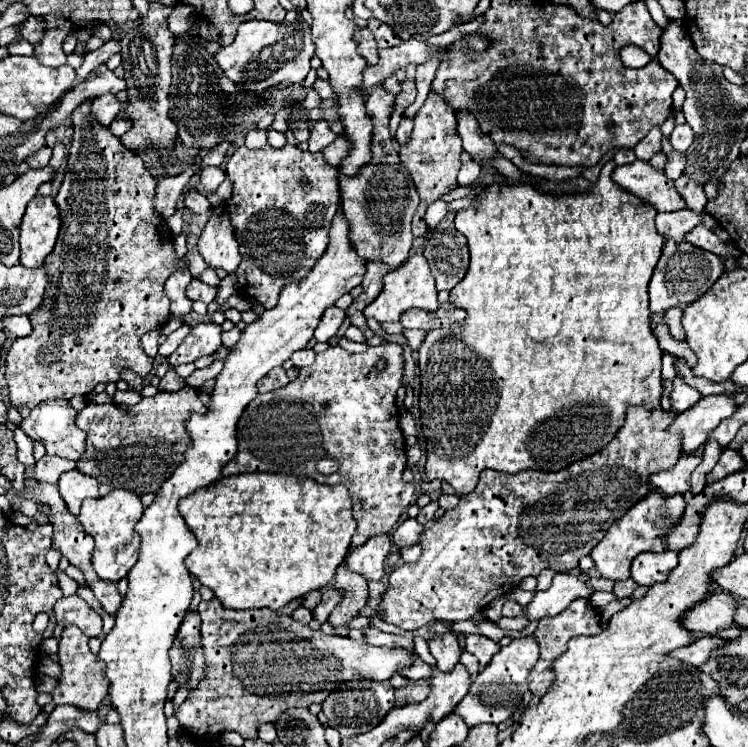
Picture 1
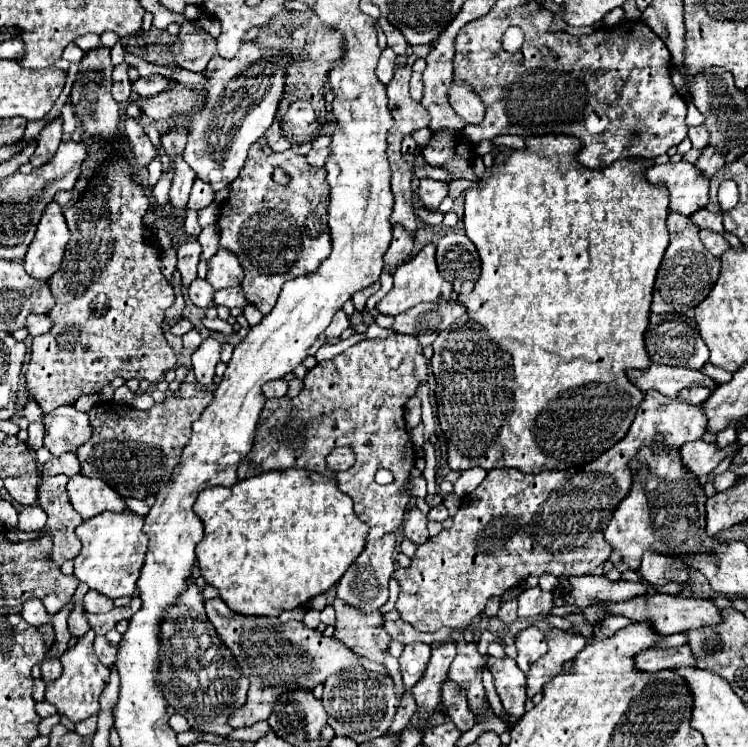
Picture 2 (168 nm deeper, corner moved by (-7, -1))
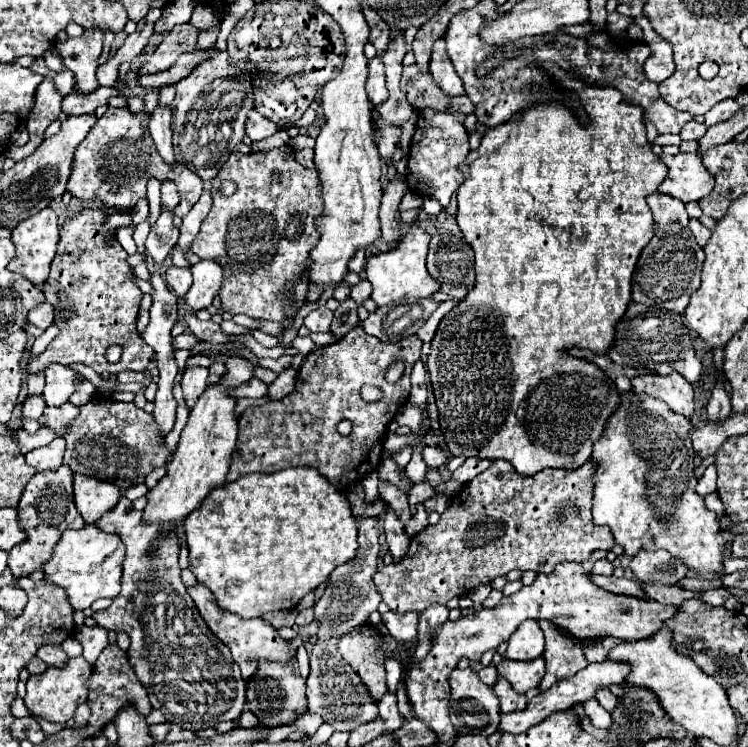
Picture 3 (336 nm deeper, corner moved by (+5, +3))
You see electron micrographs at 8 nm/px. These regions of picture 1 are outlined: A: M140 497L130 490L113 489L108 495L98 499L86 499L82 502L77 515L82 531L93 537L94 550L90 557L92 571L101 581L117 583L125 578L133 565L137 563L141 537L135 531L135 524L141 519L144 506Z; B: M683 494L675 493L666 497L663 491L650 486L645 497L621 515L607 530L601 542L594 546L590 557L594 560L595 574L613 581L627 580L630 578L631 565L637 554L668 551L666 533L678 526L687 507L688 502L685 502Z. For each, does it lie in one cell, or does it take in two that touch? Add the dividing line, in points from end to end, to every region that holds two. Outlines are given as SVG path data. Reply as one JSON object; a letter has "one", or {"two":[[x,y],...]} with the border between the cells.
{"A":"one","B":"one"}

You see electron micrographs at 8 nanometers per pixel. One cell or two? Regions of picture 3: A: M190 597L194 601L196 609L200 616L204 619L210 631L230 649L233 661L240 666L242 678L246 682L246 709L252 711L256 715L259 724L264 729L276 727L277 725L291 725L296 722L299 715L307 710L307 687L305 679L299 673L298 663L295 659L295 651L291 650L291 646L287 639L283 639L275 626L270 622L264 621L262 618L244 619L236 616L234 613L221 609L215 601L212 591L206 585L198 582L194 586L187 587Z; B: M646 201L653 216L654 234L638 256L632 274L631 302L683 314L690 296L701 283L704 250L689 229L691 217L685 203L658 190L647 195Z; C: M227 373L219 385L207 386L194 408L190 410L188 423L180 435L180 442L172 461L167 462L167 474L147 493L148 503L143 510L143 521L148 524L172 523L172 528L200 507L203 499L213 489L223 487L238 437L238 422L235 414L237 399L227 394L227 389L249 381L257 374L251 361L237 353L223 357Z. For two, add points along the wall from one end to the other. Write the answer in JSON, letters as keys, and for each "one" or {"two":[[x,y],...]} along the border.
{"A":{"two":[[294,659],[288,663],[261,659],[256,664],[254,673],[246,683]]},"B":"one","C":"one"}

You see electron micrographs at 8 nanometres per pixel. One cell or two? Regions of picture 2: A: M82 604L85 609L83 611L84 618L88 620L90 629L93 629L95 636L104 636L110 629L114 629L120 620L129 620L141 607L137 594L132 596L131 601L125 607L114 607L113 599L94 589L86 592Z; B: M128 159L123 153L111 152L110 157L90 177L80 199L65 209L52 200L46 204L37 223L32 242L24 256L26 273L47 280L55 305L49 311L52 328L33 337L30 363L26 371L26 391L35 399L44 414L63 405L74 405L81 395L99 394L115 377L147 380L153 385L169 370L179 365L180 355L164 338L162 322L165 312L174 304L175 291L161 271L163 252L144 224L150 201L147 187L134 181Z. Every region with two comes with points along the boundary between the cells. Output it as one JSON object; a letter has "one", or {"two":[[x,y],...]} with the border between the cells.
{"A":{"two":[[114,608],[102,613],[84,610]]},"B":{"two":[[63,208],[62,214],[69,230],[69,238],[65,244],[59,267],[46,279]]}}

